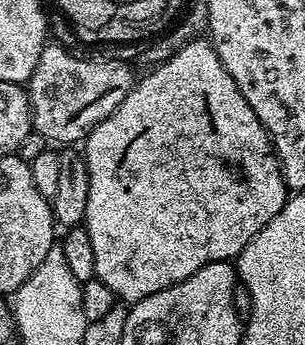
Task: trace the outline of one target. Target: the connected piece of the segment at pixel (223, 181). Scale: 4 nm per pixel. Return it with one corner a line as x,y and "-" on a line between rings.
203,37
184,45
168,61
157,64
146,76
135,82
134,88
120,101
117,109
104,121
100,121
90,130
84,140
84,158
88,169
88,209
84,226
88,238
92,240
92,254
96,257
96,277
112,289
115,300
126,305
140,302
144,297
152,297
152,293
160,293
160,289
168,289
196,273
209,263
225,263
237,260
238,254
280,213
288,198
288,188
282,179
282,166
270,144
270,135
260,125
256,113
252,113
252,105
244,101
244,97
236,89
236,81
224,69
220,57
216,53
209,38

